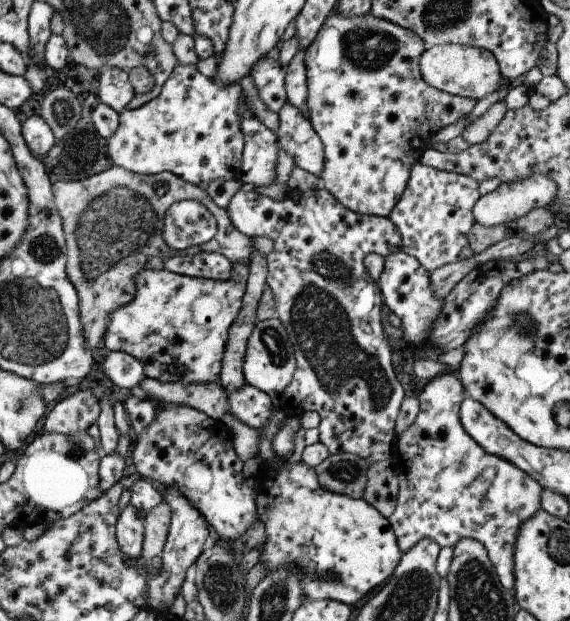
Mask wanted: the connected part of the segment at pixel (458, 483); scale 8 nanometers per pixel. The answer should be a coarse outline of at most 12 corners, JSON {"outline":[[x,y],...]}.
{"outline":[[453,371],[420,391],[396,436],[387,519],[423,537],[485,548],[513,586],[517,527],[541,486],[487,454],[459,420]]}

